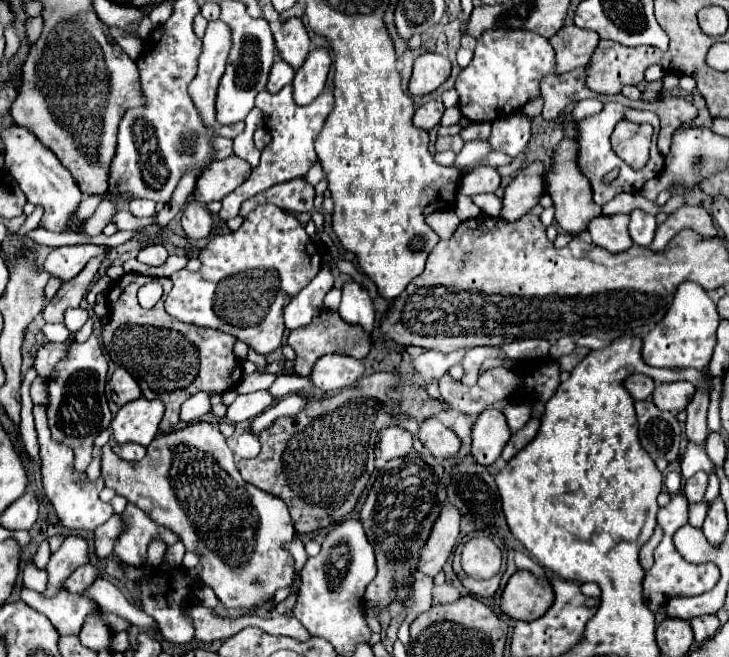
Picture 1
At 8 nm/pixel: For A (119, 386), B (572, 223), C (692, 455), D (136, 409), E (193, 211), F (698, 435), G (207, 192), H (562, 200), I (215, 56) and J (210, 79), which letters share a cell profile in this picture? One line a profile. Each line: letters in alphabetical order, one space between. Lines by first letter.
A
B H
C
D
E
F
G
I J

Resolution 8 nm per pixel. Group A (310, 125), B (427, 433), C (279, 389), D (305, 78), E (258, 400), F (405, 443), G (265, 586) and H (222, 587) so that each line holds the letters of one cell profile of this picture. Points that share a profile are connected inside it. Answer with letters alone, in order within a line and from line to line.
A
B
C
D
E
F
G H

